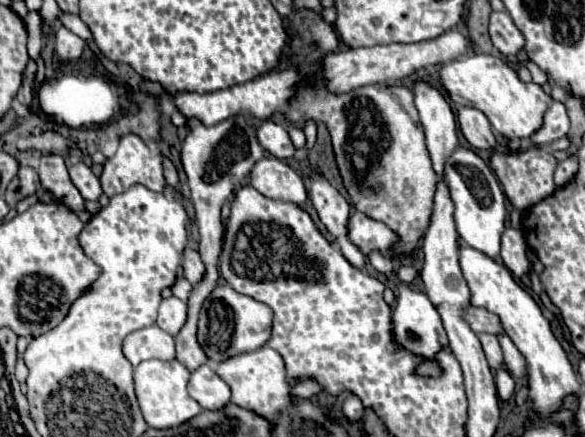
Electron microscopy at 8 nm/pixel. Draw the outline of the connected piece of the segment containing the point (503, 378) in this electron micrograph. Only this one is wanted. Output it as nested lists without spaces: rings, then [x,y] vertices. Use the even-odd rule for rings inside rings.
[[[499,370],[495,374],[495,386],[497,386],[497,394],[503,402],[507,402],[511,396],[513,396],[513,390],[515,390],[515,382],[511,378],[511,374],[507,370]]]

